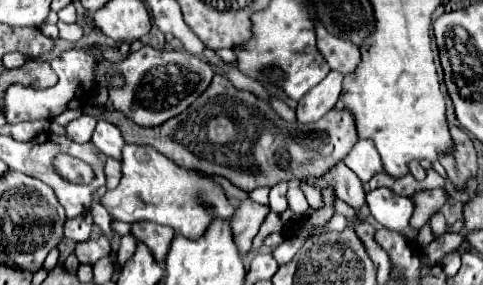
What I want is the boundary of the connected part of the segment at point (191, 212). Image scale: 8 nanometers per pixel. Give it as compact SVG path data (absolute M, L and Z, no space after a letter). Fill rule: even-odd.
M126 144L122 150L122 180L118 188L106 192L104 208L120 222L154 222L174 228L188 240L200 238L214 220L230 220L236 206L230 204L224 188L208 174L178 166L168 156L148 144Z

